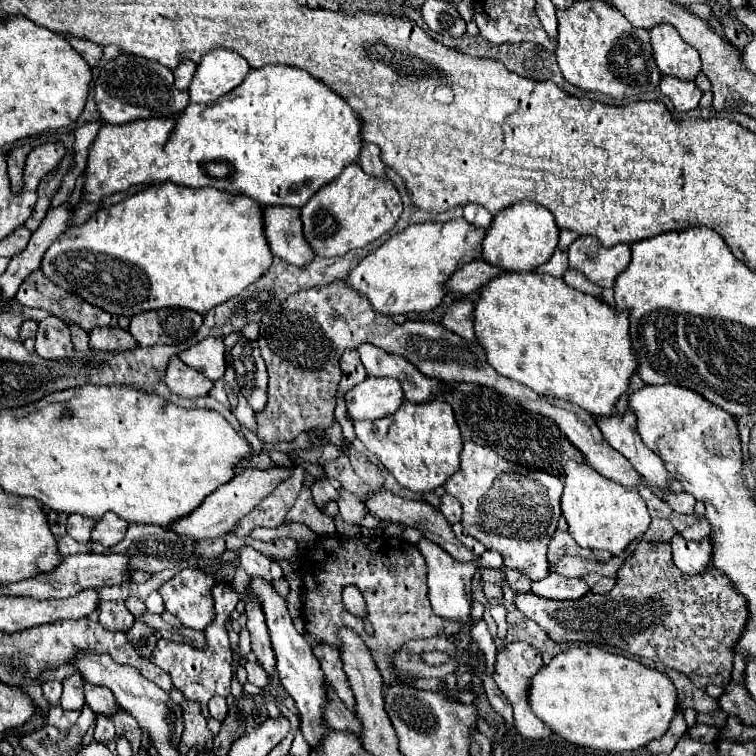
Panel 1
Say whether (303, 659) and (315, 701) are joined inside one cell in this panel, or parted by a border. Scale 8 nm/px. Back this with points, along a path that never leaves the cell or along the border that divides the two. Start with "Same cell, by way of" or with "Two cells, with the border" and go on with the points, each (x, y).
Same cell, by way of (315, 693)

